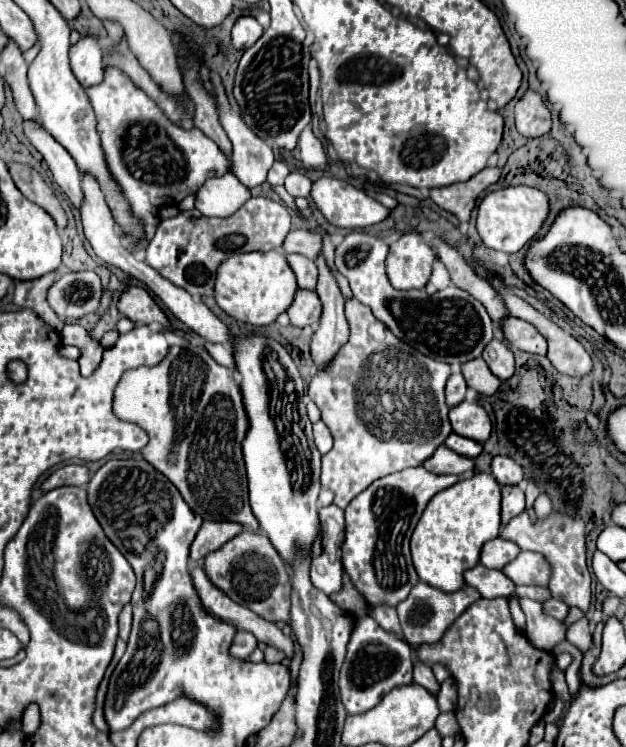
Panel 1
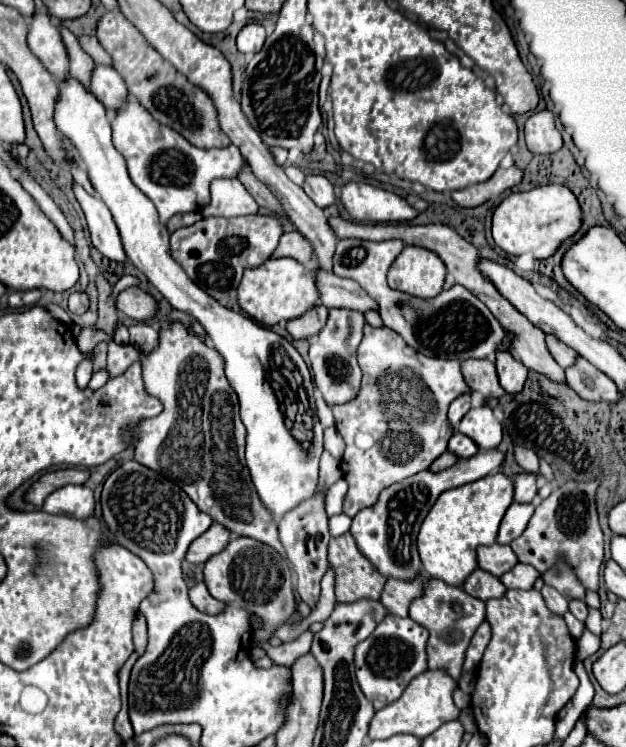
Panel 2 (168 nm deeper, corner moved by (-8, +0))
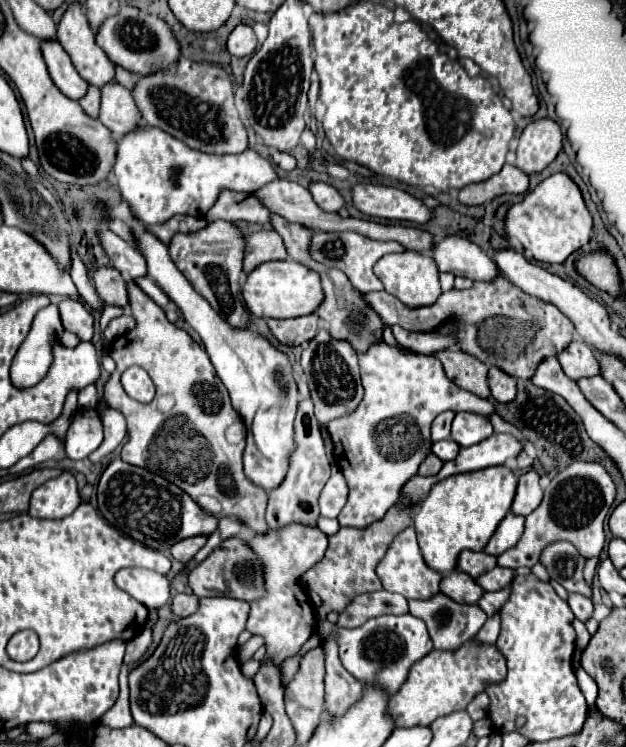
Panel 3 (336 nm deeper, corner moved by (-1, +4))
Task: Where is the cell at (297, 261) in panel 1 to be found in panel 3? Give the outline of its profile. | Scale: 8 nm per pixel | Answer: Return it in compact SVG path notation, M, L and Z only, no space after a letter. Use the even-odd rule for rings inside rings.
M499 276L495 282L475 282L471 290L465 292L457 292L457 290L449 290L445 294L441 294L437 298L435 304L431 306L419 306L419 308L409 308L405 306L399 298L395 298L393 294L387 292L369 292L369 294L361 294L361 300L373 308L381 320L389 326L399 324L405 330L413 330L413 332L421 332L425 328L437 328L443 320L447 320L449 316L457 314L463 318L463 326L461 326L461 350L477 356L481 362L485 362L487 366L497 366L503 372L515 376L515 378L531 378L537 364L547 358L547 356L555 356L557 352L561 352L571 340L573 340L573 324L551 304L543 304L541 300L521 292L515 284L511 284L507 278Z

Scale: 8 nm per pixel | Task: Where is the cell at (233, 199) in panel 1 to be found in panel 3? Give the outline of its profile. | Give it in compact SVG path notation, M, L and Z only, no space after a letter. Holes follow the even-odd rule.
M223 190L223 192L219 192L213 208L209 208L209 212L205 214L205 220L207 222L213 222L213 220L229 220L229 222L247 220L247 222L265 224L265 222L269 222L269 212L261 204L261 200L257 200L257 196L253 196L253 194Z

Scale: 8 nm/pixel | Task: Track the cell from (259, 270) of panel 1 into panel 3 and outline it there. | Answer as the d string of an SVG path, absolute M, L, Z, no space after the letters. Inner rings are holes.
M283 260L283 262L265 262L257 266L253 272L249 272L247 282L243 284L243 300L247 310L257 318L297 318L305 316L317 310L317 306L323 300L321 282L319 276L305 268L303 264L297 264L295 260Z

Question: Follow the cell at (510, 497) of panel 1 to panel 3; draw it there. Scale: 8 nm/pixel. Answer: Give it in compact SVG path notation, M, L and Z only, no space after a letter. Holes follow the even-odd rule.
M509 512L501 520L501 524L497 526L495 534L491 536L489 544L485 546L485 552L493 554L493 556L499 556L501 552L505 552L513 544L517 544L517 540L521 538L521 534L523 534L523 516L517 516L513 512Z

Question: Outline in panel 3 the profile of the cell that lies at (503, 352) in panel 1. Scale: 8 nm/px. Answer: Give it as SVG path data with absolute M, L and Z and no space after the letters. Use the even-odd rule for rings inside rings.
M491 366L489 368L489 388L491 388L491 396L497 402L509 402L513 400L515 392L517 392L517 380L509 374L505 374L501 368Z

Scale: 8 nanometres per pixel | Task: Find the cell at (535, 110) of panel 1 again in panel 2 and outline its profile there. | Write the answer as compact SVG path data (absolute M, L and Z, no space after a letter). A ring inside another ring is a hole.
M542 110L528 118L526 146L532 154L552 154L562 148L562 136L554 126L552 112Z

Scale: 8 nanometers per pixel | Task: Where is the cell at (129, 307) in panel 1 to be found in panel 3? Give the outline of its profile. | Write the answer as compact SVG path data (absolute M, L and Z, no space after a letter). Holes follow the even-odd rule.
M99 268L93 274L95 280L95 288L99 298L105 304L111 306L129 306L129 294L127 294L127 282L123 280L123 276L115 270L115 268Z

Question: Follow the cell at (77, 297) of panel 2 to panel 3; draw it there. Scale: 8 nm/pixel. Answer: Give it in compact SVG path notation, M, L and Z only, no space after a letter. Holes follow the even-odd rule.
M65 298L59 304L63 328L69 332L75 332L81 340L91 340L93 336L93 316L83 308L81 302L73 298Z

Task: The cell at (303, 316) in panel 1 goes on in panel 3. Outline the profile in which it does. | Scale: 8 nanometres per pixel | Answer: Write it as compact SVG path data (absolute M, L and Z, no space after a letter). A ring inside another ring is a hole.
M307 314L307 316L299 316L299 318L289 318L289 320L269 320L267 322L273 336L287 346L297 346L303 342L309 342L319 328L319 316Z

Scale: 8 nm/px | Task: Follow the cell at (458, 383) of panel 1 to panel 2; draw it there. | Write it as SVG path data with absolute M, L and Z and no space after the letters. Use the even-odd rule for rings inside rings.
M460 396L460 398L456 398L456 400L450 404L448 422L450 422L450 426L452 426L454 430L458 428L462 416L464 416L468 410L470 410L470 396Z

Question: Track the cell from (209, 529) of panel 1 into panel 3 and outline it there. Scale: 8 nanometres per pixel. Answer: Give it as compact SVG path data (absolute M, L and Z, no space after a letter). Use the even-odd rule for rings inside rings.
M193 536L193 538L185 538L181 542L177 542L173 548L171 548L171 554L175 560L187 564L199 548L203 548L203 544L207 542L207 536Z

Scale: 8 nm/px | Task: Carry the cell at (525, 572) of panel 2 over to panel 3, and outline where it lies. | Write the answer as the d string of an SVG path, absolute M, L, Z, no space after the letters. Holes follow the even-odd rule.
M497 566L489 572L485 572L483 576L477 578L477 584L487 590L487 592L493 592L493 590L503 590L511 584L511 580L515 578L515 570L511 568L503 568L503 566Z

